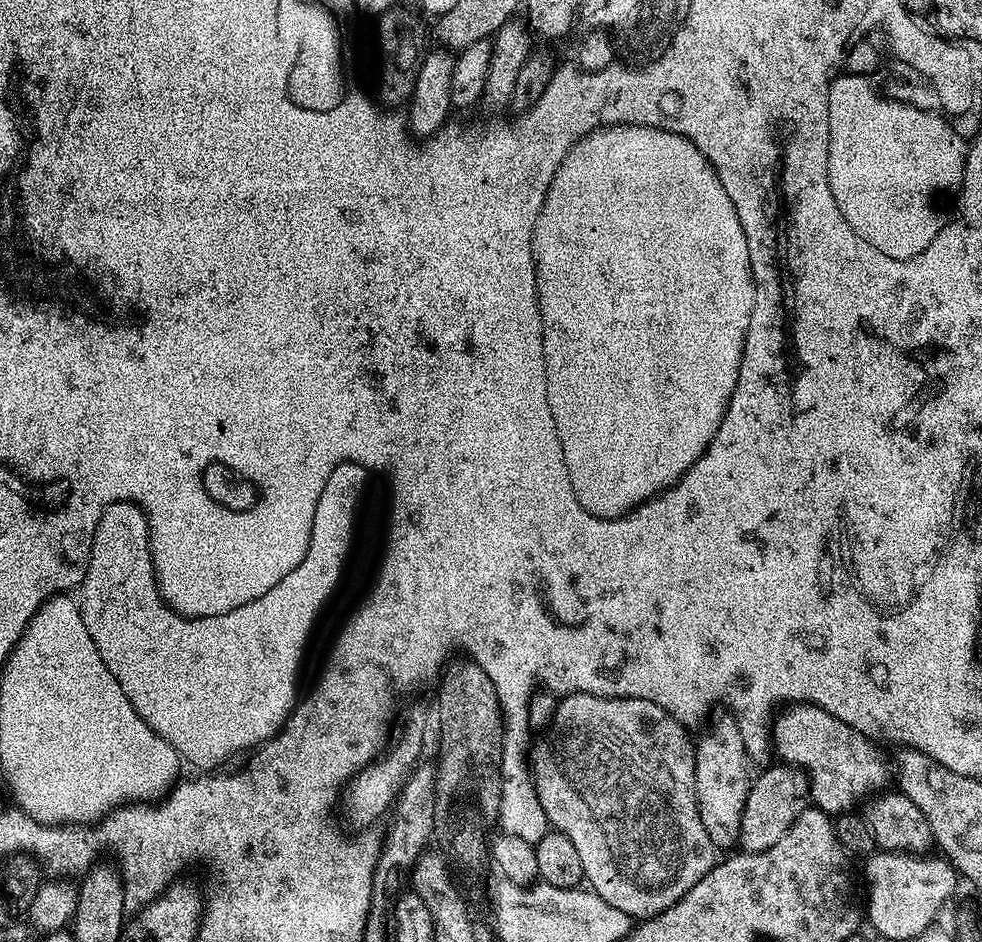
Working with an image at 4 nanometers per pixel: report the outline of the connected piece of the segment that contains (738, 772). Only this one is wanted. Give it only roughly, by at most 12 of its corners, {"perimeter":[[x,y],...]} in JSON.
{"perimeter":[[720,714],[694,744],[696,805],[717,850],[740,838],[750,757]]}

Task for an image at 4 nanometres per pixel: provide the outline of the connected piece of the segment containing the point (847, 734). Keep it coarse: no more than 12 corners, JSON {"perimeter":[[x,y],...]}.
{"perimeter":[[813,704],[770,724],[811,803],[850,812],[890,768],[869,737]]}

